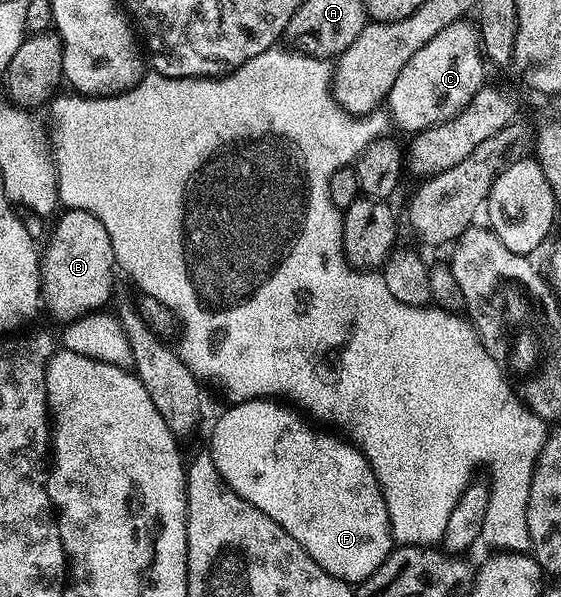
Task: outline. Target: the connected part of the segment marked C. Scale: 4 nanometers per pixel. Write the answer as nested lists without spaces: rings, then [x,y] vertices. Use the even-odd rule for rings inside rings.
[[[466,18],[452,22],[452,26],[444,26],[444,30],[440,30],[432,42],[426,43],[422,49],[416,50],[416,54],[412,54],[412,58],[408,58],[404,70],[400,70],[396,83],[392,85],[388,97],[388,114],[395,125],[399,124],[409,134],[440,126],[460,115],[472,102],[472,98],[476,98],[476,94],[487,83],[486,68],[488,64],[482,54],[482,40],[478,36],[477,27]]]

